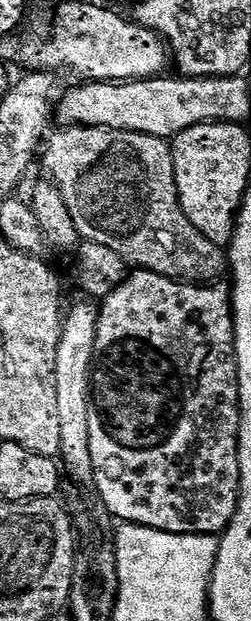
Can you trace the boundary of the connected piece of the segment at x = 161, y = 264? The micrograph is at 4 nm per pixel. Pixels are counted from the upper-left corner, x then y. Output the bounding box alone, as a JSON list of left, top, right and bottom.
[42,127,225,285]

